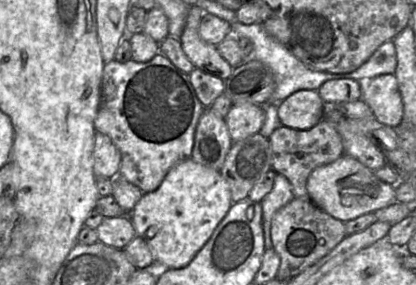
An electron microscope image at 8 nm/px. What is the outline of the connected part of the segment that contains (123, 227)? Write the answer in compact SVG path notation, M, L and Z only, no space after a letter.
M127 214L104 217L96 228L98 241L118 249L123 249L136 236L136 231Z

